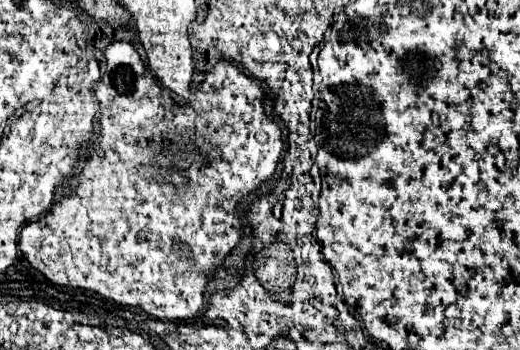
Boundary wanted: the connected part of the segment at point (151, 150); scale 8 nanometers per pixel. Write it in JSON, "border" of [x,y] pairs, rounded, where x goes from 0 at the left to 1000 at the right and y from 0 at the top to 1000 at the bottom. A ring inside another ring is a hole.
{"border":[[[217,117],[202,140],[202,174],[206,174],[206,191],[202,191],[202,209],[194,220],[194,271],[217,271],[221,277],[217,283],[217,323],[206,317],[206,323],[198,323],[190,334],[190,351],[194,351],[190,386],[194,386],[194,397],[171,426],[171,449],[167,449],[163,471],[156,477],[148,534],[140,540],[140,563],[133,563],[137,574],[125,557],[125,563],[110,569],[102,580],[102,591],[87,614],[79,614],[75,626],[52,637],[44,649],[44,660],[40,660],[37,711],[44,717],[44,734],[60,751],[60,763],[67,763],[75,780],[83,780],[102,814],[133,820],[133,826],[179,831],[179,837],[190,837],[194,849],[213,854],[213,860],[221,860],[229,871],[263,877],[263,883],[279,889],[283,900],[290,900],[298,911],[310,911],[310,917],[356,917],[356,911],[375,906],[390,883],[390,837],[394,837],[394,820],[398,820],[398,797],[410,791],[413,769],[429,751],[429,740],[452,711],[452,700],[467,677],[467,643],[463,643],[463,626],[456,614],[460,574],[471,557],[479,557],[483,546],[490,546],[506,517],[517,517],[525,506],[525,494],[533,489],[533,471],[537,471],[537,454],[540,454],[540,437],[544,437],[540,369],[537,369],[537,357],[525,340],[517,340],[510,329],[510,311],[506,311],[510,260],[506,260],[500,234],[475,217],[437,171],[417,180],[383,240],[375,271],[367,271],[367,283],[360,289],[360,300],[352,294],[344,306],[348,311],[348,346],[356,346],[356,354],[342,354],[342,366],[319,343],[321,266],[317,266],[317,283],[313,283],[313,249],[302,237],[302,226],[279,226],[279,180],[275,180],[271,157],[263,151],[263,140],[256,134],[256,123],[248,123],[248,117]],[[375,291],[387,291],[385,311],[375,311]],[[321,380],[342,391],[325,417],[310,414],[312,389],[321,386]],[[413,429],[421,443],[406,449],[404,437]],[[335,491],[344,491],[354,509],[356,523],[348,523],[346,531],[337,534],[337,529],[329,529],[329,520],[315,514],[310,514],[310,520],[302,517],[308,506],[327,500]]]}

